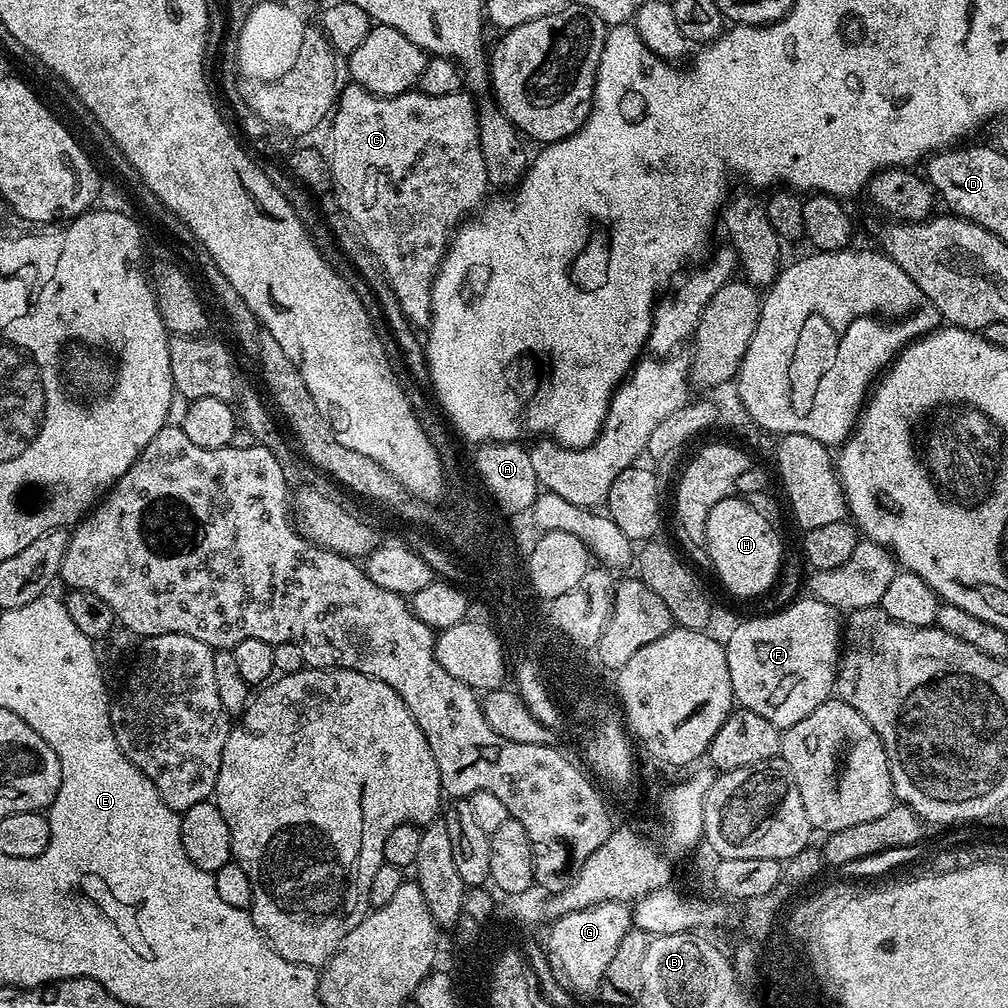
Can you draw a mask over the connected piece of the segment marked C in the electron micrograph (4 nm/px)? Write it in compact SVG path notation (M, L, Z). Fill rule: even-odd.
M359 86L339 89L336 97L336 106L330 116L331 153L330 153L330 180L340 191L344 199L344 208L348 211L347 219L351 227L355 229L365 246L378 258L398 302L402 306L402 314L417 329L424 330L432 323L432 283L440 263L448 253L449 243L465 218L471 217L485 203L490 191L488 175L486 174L486 162L482 158L482 146L480 145L480 114L478 104L473 93L461 90L454 94L438 94L431 96L419 90L403 92L397 96L375 96L373 92L367 92Z

